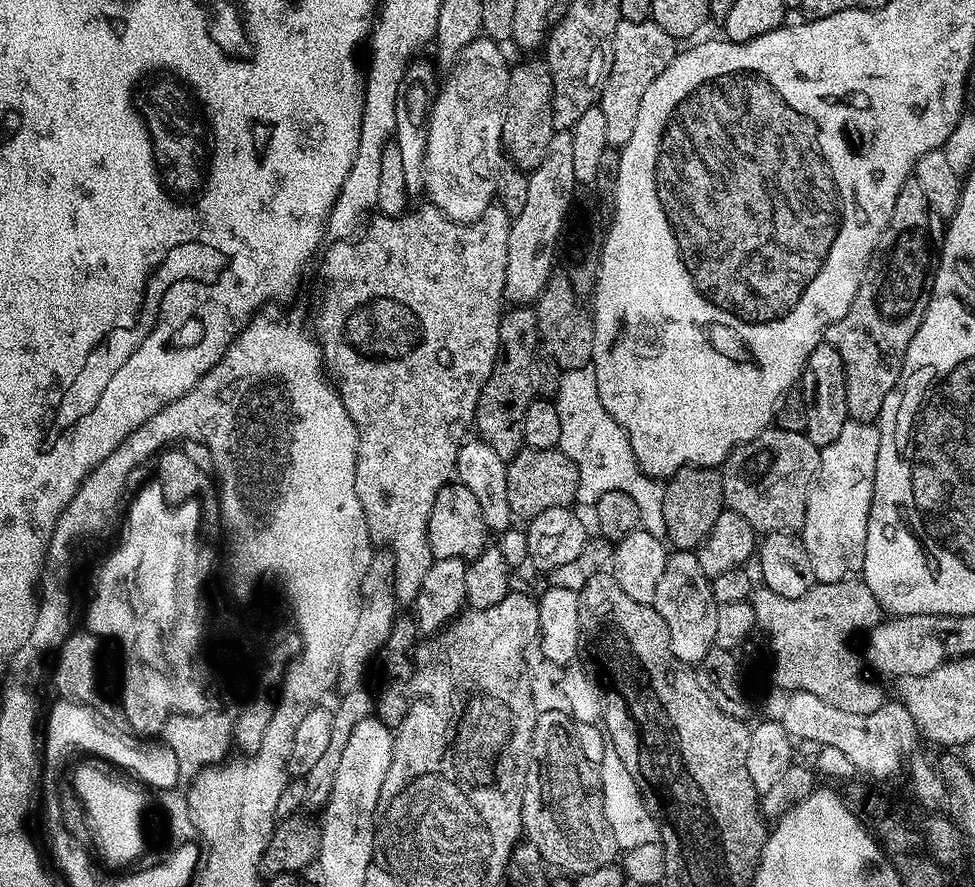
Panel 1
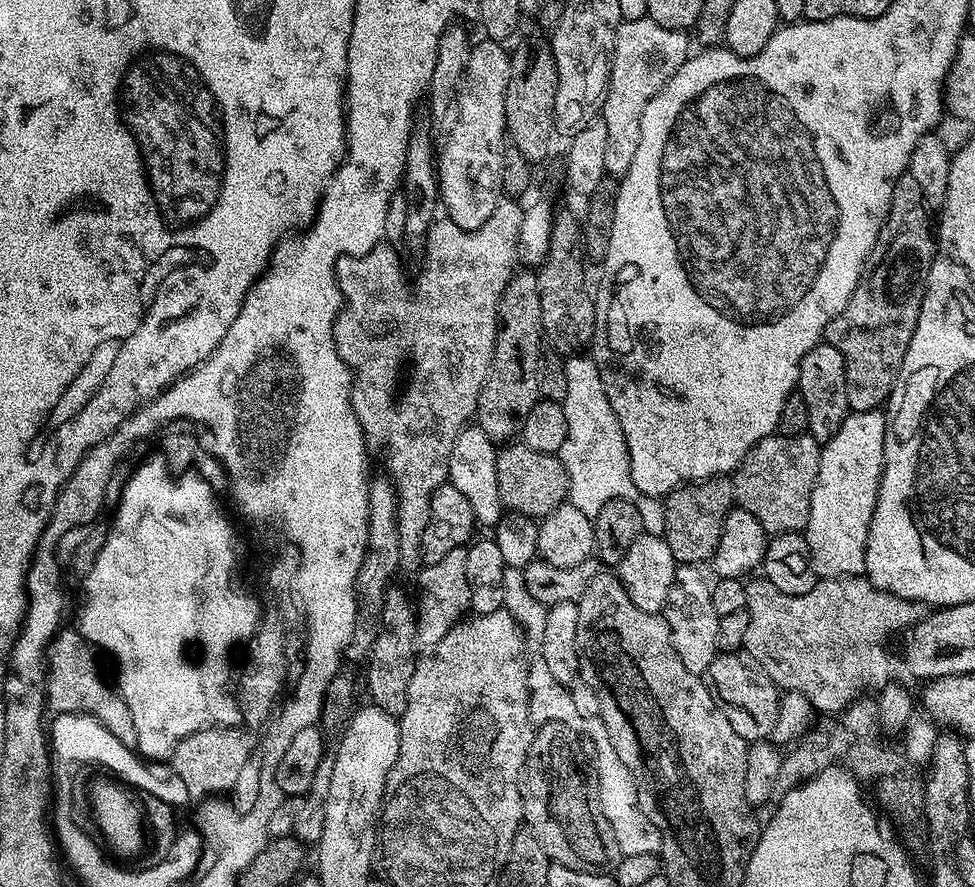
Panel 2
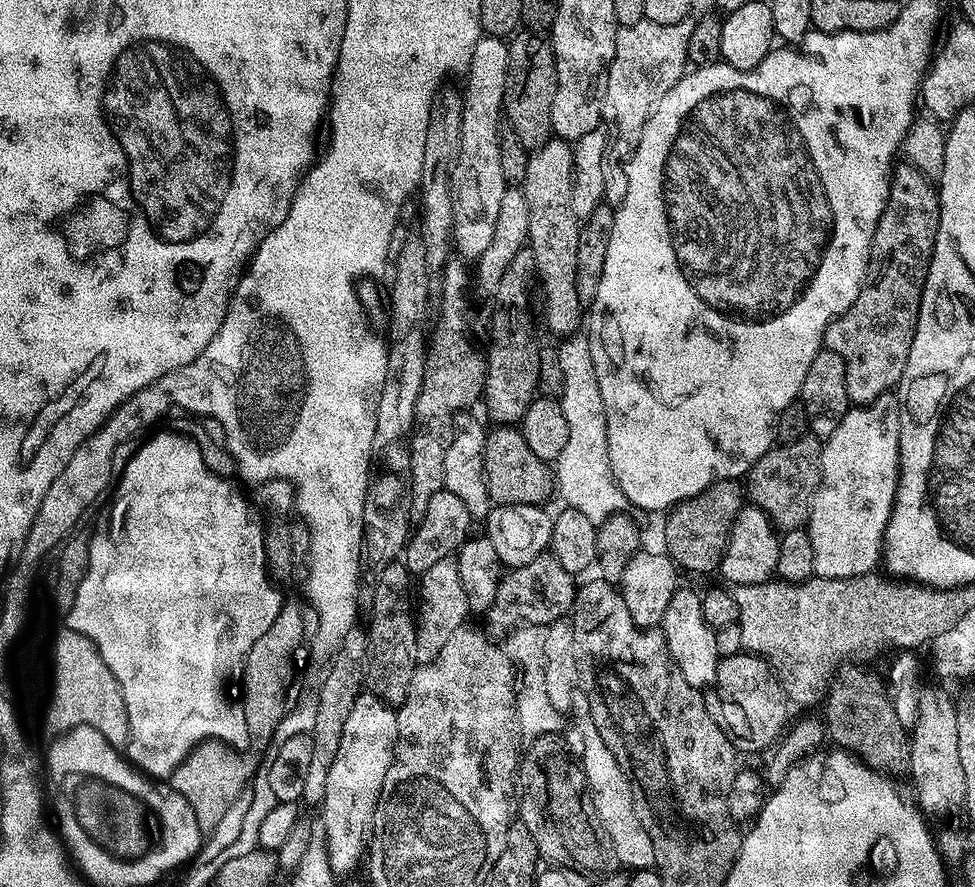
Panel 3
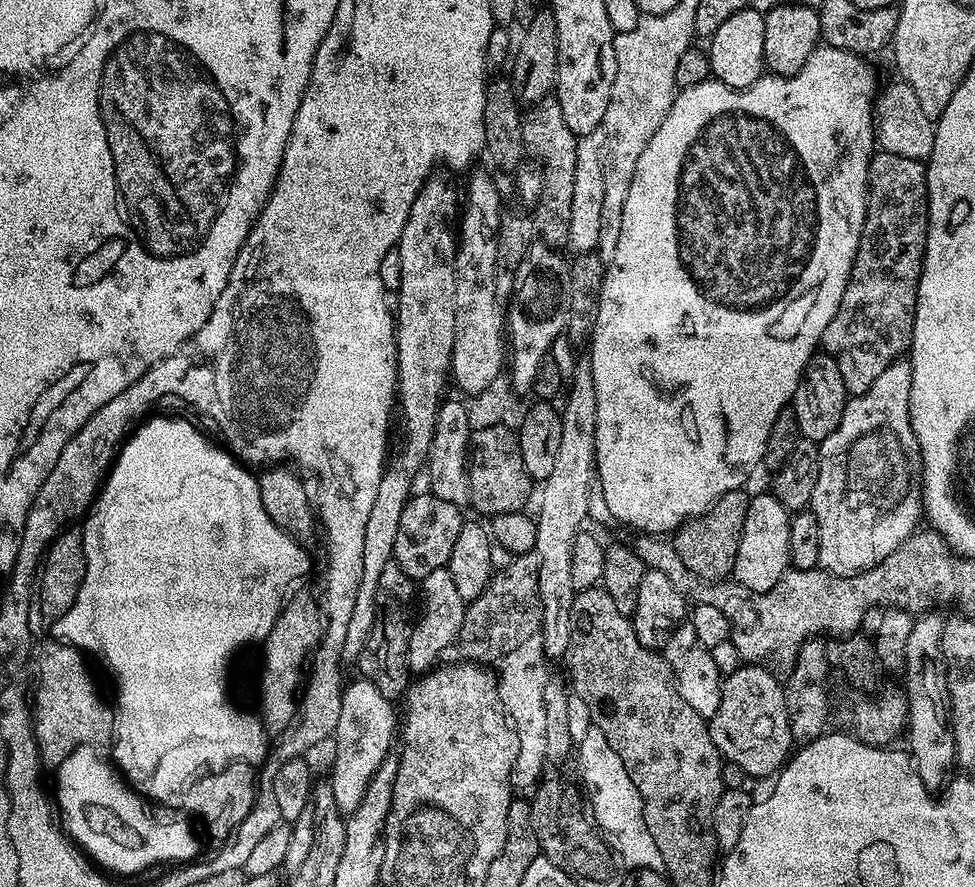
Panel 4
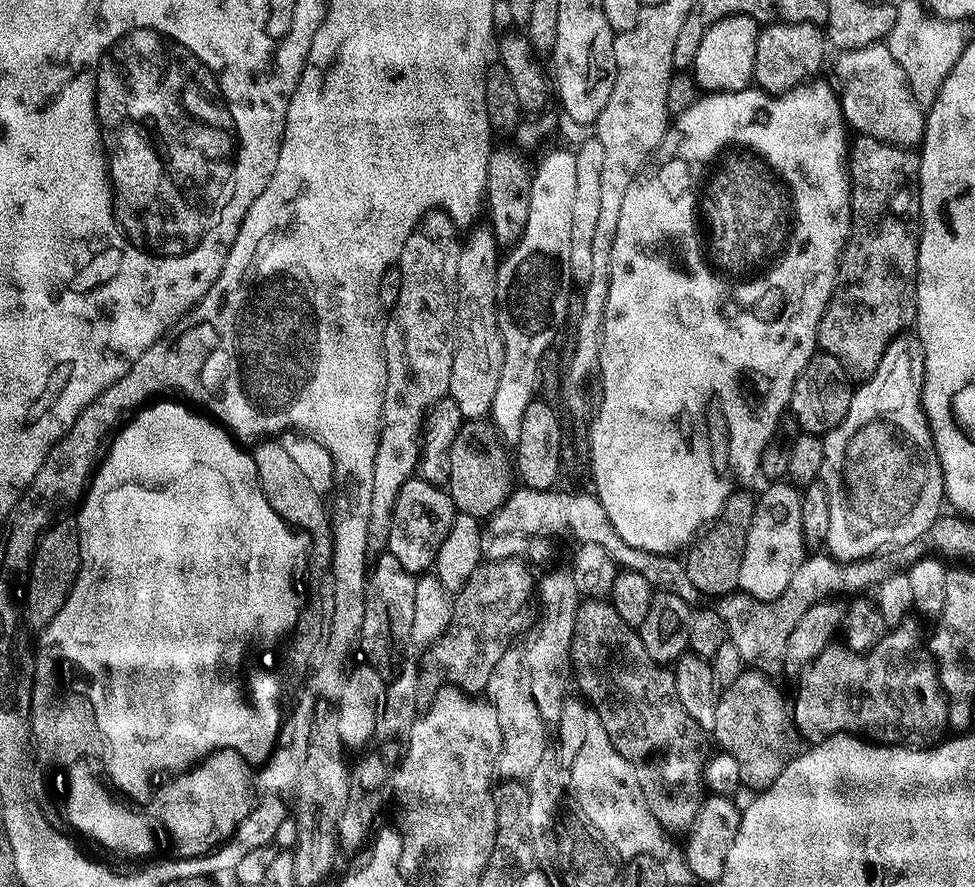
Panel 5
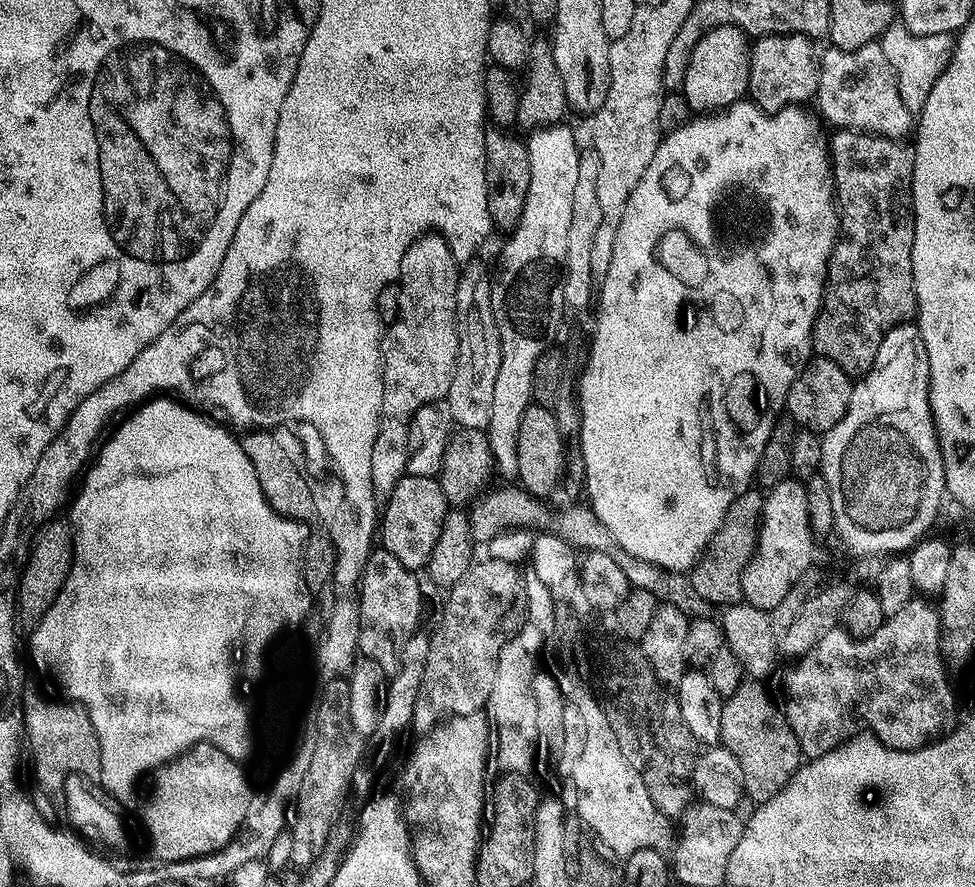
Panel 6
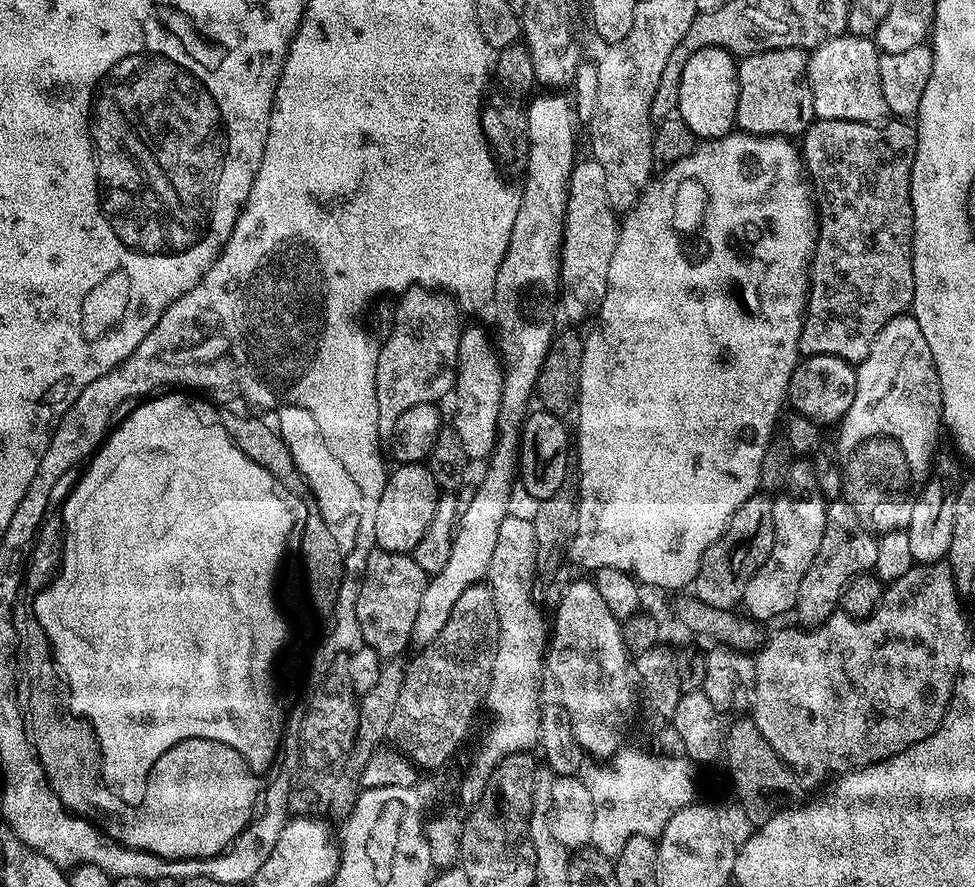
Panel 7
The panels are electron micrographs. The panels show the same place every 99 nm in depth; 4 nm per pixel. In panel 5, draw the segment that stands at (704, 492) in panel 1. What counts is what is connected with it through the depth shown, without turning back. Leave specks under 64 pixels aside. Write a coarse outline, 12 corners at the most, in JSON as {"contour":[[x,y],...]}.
{"contour":[[737,490],[687,549],[701,597],[739,589],[756,509]]}

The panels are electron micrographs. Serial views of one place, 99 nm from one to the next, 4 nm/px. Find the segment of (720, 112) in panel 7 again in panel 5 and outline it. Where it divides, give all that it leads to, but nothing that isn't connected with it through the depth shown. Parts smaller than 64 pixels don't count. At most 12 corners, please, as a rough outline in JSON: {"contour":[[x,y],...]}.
{"contour":[[749,16],[714,22],[690,75],[705,93],[753,83],[761,25]]}

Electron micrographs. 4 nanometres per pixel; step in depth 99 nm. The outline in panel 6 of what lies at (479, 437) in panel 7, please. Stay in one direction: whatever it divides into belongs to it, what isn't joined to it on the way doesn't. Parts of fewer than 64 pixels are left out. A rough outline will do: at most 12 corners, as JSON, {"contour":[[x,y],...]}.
{"contour":[[489,269],[461,275],[456,373],[446,397],[460,428],[490,422],[502,362]]}

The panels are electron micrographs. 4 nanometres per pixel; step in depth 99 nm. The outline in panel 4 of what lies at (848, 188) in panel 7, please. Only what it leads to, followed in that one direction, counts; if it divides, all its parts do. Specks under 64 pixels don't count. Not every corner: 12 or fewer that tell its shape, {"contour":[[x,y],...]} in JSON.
{"contour":[[877,151],[840,309],[822,334],[849,397],[911,349],[925,165]]}

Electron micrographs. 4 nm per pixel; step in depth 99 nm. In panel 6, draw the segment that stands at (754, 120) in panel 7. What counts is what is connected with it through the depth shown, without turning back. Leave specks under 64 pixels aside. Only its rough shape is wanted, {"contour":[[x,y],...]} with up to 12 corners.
{"contour":[[793,32],[751,45],[748,92],[769,114],[819,90],[818,49]]}

